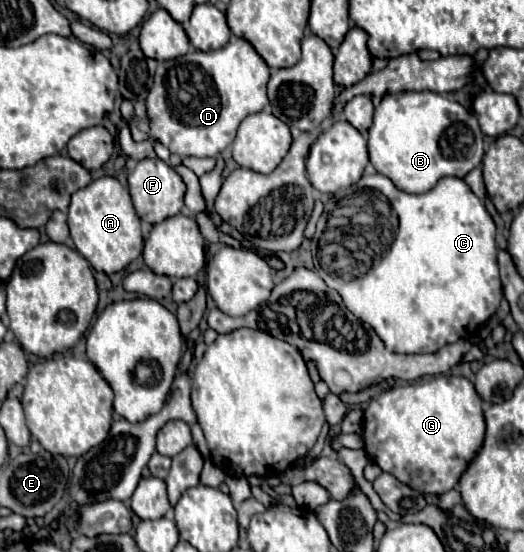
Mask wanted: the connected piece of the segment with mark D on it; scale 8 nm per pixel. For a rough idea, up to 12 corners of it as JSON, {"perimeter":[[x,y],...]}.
{"perimeter":[[250,42],[160,62],[150,136],[216,156],[268,106]]}

